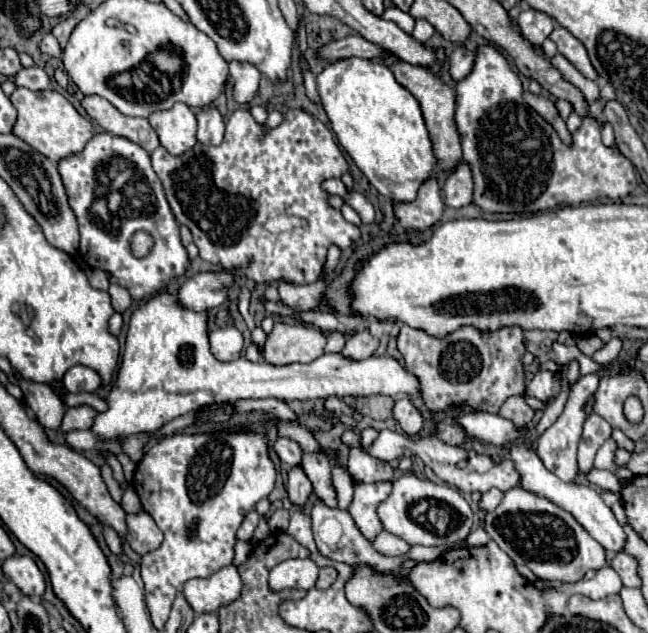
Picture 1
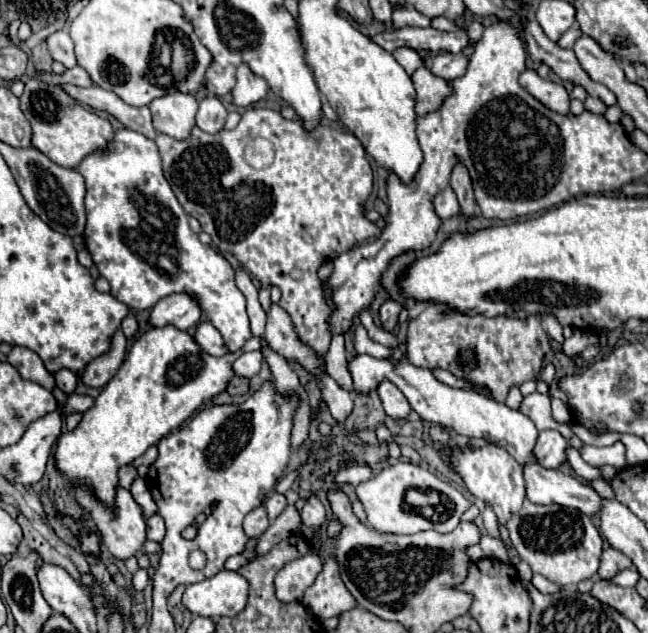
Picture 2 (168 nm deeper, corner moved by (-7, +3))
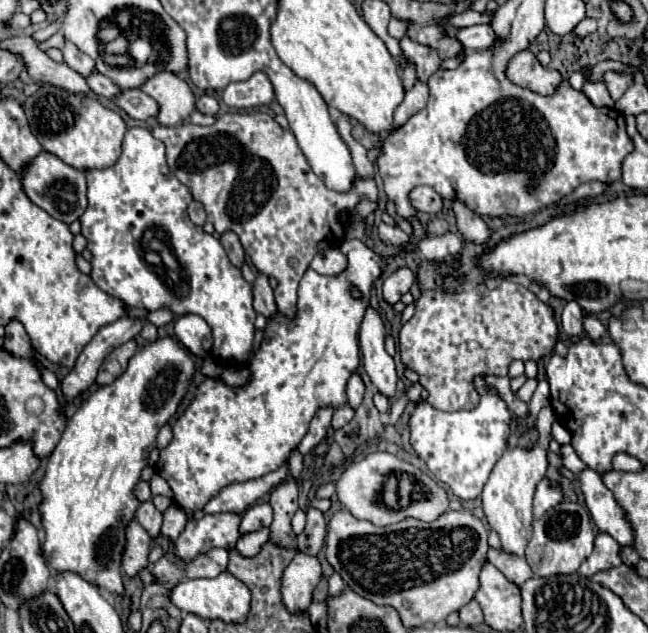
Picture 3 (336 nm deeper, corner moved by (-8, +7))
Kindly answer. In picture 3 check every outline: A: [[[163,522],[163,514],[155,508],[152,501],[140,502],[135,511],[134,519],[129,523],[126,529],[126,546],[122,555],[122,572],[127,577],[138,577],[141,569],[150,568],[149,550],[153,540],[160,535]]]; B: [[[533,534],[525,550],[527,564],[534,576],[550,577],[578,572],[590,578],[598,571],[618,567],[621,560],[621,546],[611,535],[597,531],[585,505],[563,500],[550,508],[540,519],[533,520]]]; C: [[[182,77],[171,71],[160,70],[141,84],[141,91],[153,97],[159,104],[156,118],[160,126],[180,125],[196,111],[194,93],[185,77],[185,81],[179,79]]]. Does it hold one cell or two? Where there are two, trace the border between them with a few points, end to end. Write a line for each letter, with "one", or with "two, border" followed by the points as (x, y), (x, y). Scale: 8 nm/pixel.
A: two, border (134, 519), (143, 529), (152, 540)
B: two, border (597, 531), (592, 551), (579, 566), (578, 571)
C: one

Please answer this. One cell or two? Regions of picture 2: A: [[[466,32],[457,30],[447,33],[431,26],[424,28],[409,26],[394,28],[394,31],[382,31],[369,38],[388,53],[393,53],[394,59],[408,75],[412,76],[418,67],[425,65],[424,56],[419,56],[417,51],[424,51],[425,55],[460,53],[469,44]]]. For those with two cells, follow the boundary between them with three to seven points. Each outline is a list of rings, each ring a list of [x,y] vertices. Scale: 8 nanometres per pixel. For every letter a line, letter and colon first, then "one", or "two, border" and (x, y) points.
A: two, border (416, 52), (411, 48), (403, 46), (398, 48), (393, 54)

